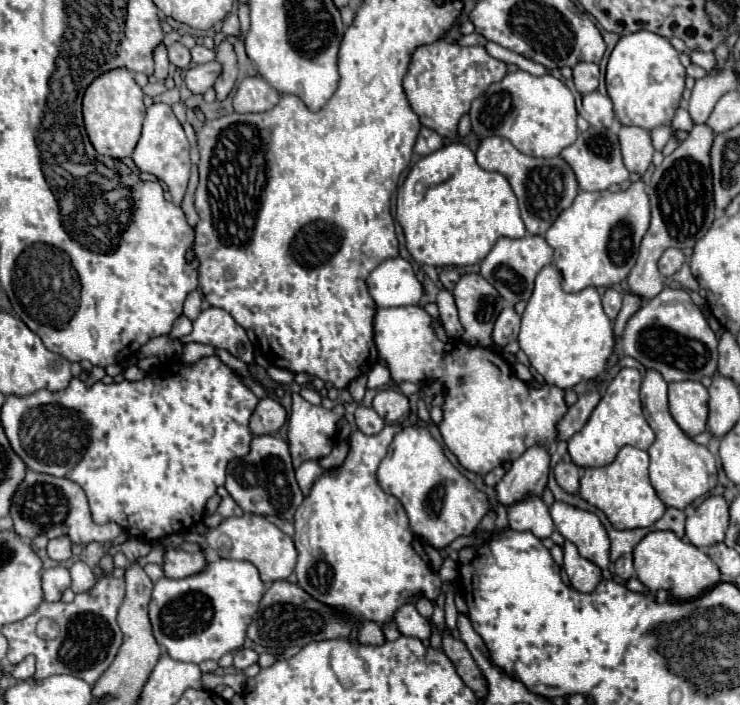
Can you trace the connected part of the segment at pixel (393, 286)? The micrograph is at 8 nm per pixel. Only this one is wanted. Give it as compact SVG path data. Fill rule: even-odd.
M390 258L382 262L368 276L366 284L378 308L414 306L422 298L422 284L418 282L410 262L404 258Z

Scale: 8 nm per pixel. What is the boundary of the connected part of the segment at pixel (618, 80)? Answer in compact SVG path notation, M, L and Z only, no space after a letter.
M648 30L626 34L618 40L606 68L606 88L614 102L614 114L624 126L654 130L672 122L684 92L684 66L668 38Z

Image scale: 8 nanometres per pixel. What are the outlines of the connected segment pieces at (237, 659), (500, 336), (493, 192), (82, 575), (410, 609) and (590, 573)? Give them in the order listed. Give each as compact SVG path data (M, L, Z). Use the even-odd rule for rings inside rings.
M240 648L240 650L234 652L234 662L232 662L232 666L234 666L236 670L244 670L244 668L248 668L250 664L256 664L256 662L258 662L258 654L256 654L254 650Z
M506 306L496 324L494 324L494 330L492 330L492 340L498 348L504 348L506 344L514 342L516 336L518 336L518 330L520 330L520 316L516 314L516 310L512 306Z
M448 144L420 158L398 190L396 220L404 230L406 248L418 264L436 268L480 264L498 238L524 238L516 196L498 172L482 170L464 144Z
M74 562L74 566L70 568L70 574L72 574L72 590L74 592L88 592L96 584L92 570L84 562Z
M414 604L400 606L392 620L402 636L412 636L412 638L420 638L420 640L430 638L430 620L422 618Z
M564 542L564 572L578 592L592 592L602 580L602 570L594 562L582 558L572 542Z

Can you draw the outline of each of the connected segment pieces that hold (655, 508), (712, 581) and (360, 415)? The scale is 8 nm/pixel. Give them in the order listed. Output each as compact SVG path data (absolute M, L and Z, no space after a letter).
M624 446L616 460L604 468L584 468L580 478L580 496L602 510L612 526L618 530L632 530L635 528L648 528L666 512L662 500L658 500L650 478L648 478L648 454L634 446Z
M650 532L638 548L634 548L634 568L638 580L650 590L666 590L670 598L676 600L694 600L714 588L720 582L718 566L704 554L700 548L692 546L690 542L680 540L674 532Z
M358 404L356 412L354 412L354 420L356 420L358 430L364 432L364 434L368 434L368 436L378 434L386 426L386 422L372 408L366 408L362 404Z

